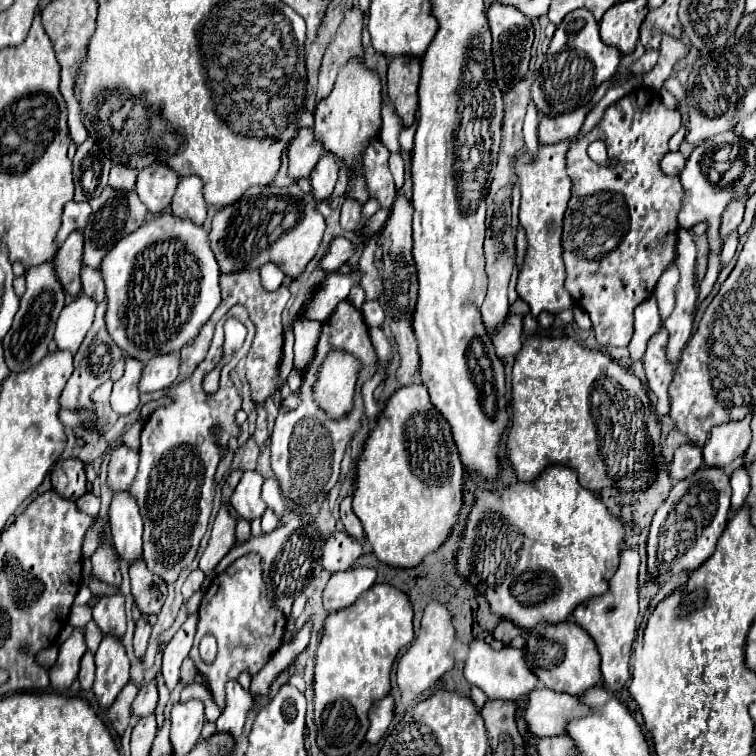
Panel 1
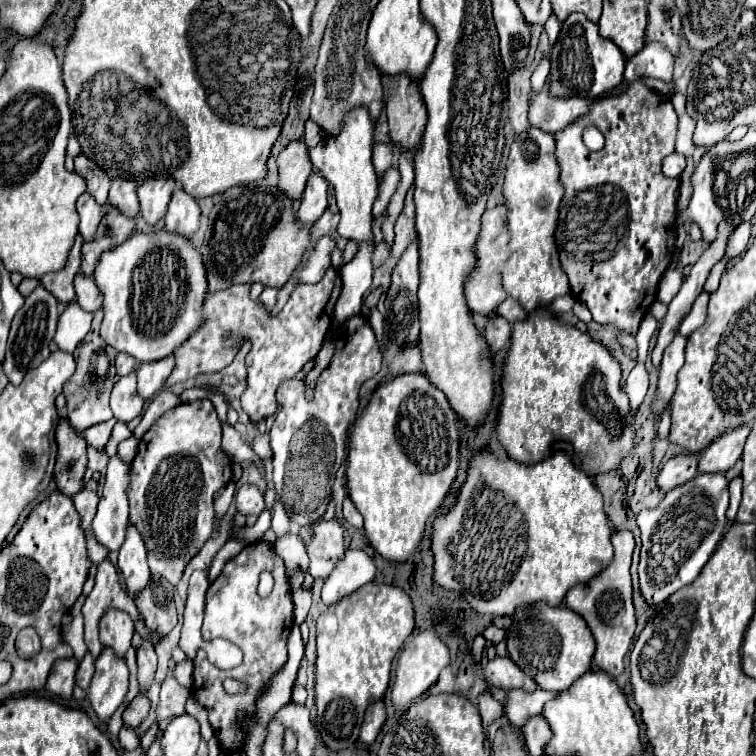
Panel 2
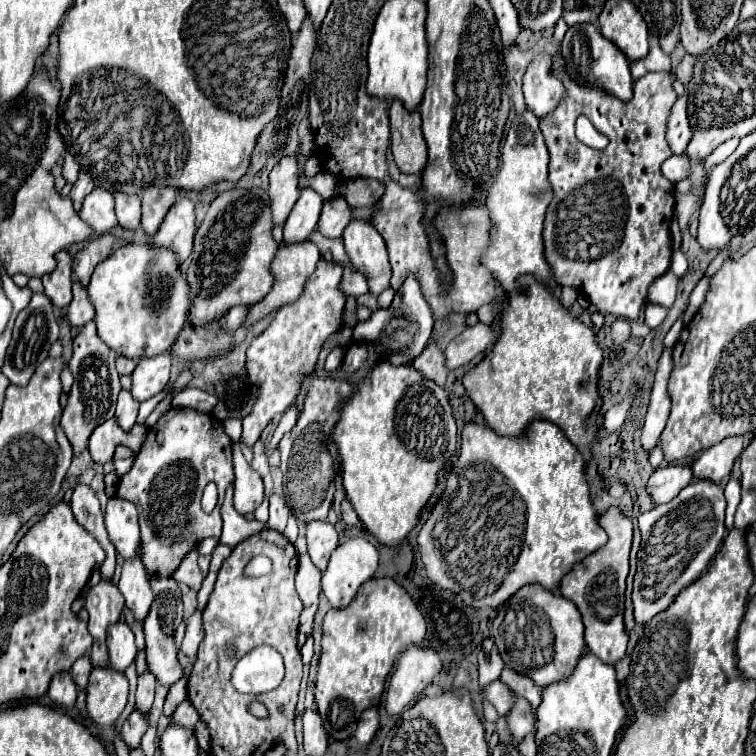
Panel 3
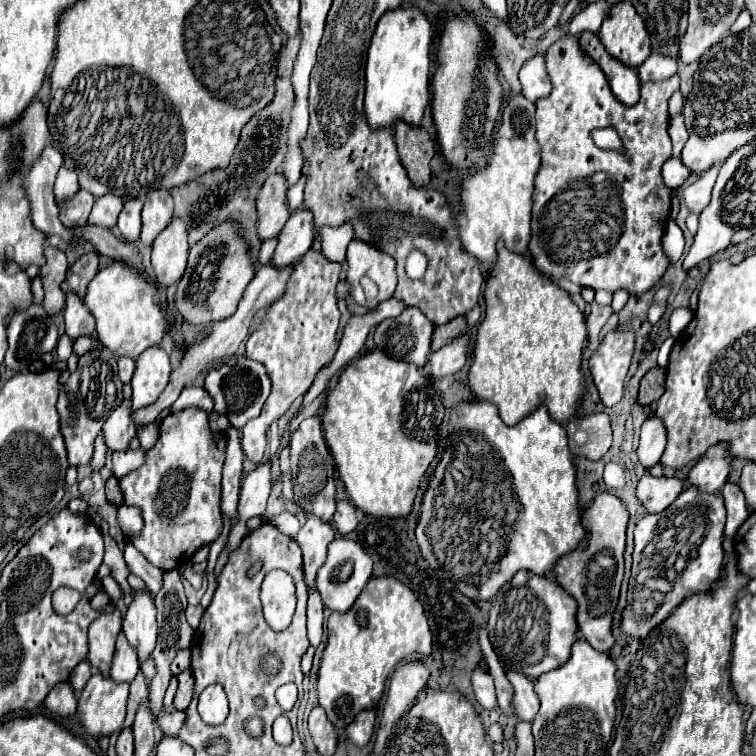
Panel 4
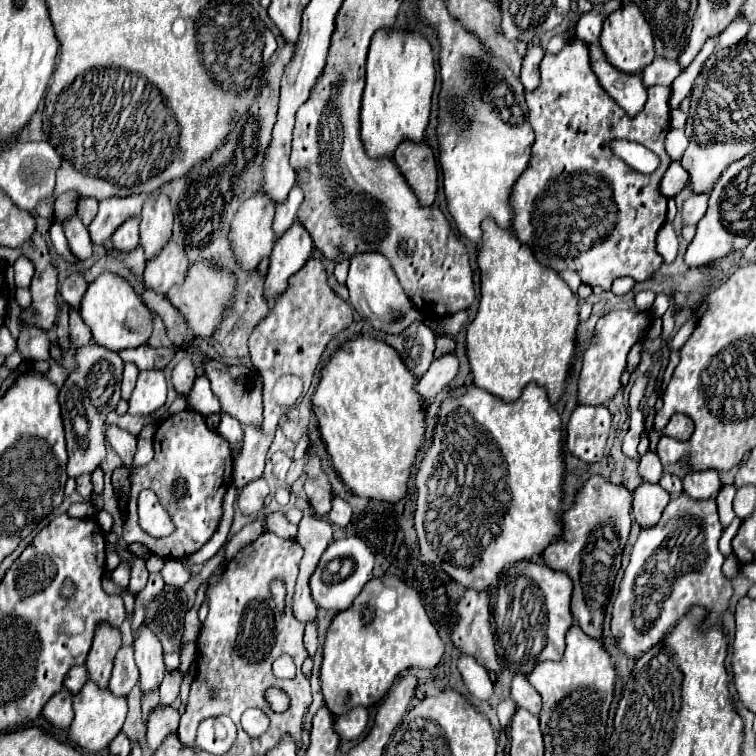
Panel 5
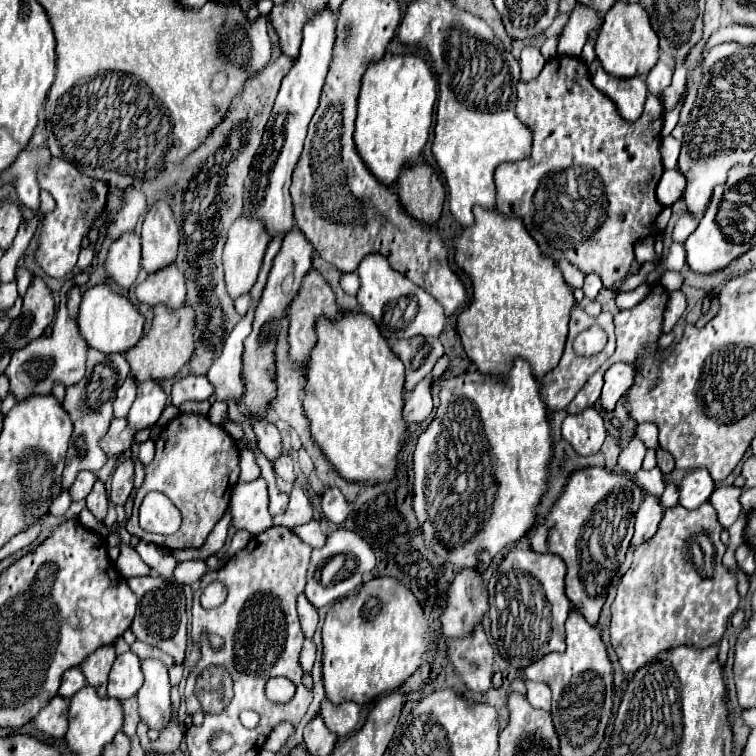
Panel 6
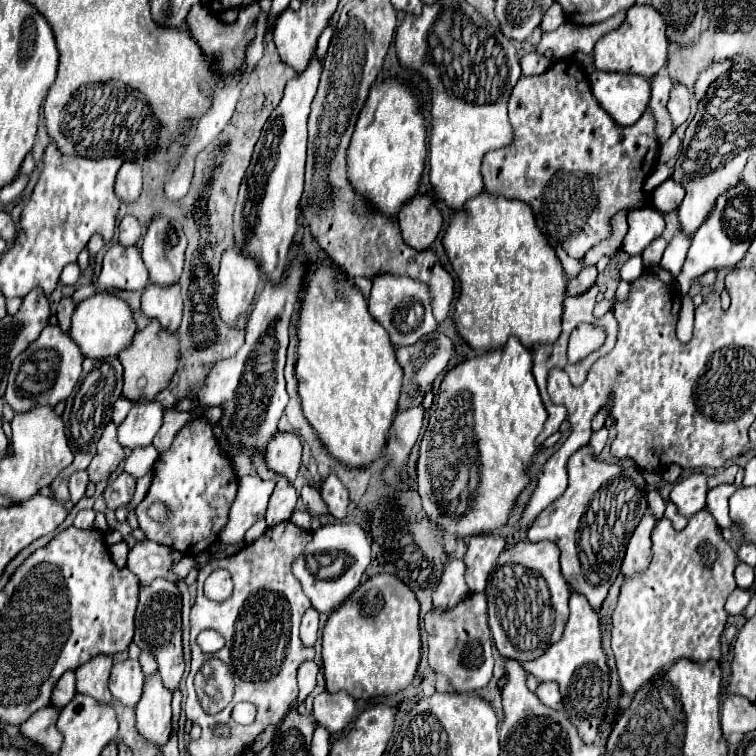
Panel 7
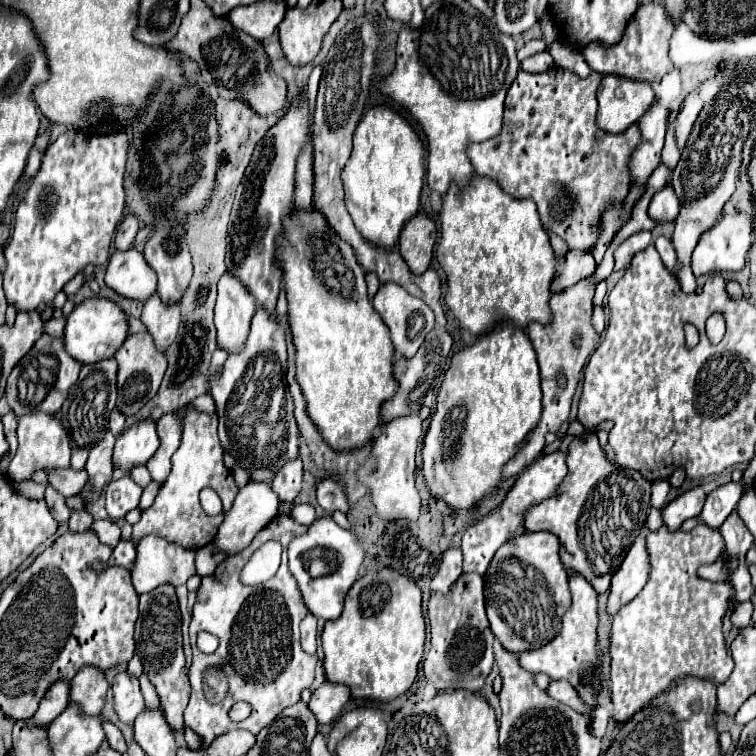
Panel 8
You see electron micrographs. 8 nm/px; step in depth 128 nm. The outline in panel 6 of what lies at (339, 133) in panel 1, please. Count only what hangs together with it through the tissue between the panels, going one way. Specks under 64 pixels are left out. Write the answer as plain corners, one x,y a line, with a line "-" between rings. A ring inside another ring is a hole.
380,254
366,256
358,268
360,276
360,292
358,292
358,304
364,314
372,316
382,332
384,338
390,342
402,340
402,338
414,338
414,336
424,336
424,338
438,338
440,332
446,326
446,316
440,304
418,284
408,280
404,274
396,272
388,260

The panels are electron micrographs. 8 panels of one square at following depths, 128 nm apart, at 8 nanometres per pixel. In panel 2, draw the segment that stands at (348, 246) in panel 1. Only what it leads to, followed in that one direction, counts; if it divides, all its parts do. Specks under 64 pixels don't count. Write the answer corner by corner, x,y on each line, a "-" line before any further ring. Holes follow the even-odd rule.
322,238
316,242
314,250
310,252
310,256
306,258
306,262
302,264
302,268
298,270
296,278
300,284
316,284
322,280
326,268
330,266
330,250
334,250
334,240
332,238

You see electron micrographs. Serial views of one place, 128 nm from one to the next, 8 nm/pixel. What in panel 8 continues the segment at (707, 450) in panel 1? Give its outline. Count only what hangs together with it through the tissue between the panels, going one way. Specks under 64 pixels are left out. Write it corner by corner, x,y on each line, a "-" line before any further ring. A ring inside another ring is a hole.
700,486
694,490
688,490
686,494
672,500
668,506
662,508
662,520
664,520
666,528
670,532
676,532
684,520
696,518
704,506
704,500
706,500
706,494

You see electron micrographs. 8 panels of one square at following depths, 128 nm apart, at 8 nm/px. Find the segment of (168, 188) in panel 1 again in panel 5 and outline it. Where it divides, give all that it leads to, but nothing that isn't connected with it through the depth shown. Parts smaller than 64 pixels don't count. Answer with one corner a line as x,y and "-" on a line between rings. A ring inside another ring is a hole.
158,192
148,194
146,202
144,202
144,208
142,208
142,220
140,220
140,246
144,248
146,260
156,258
160,254
160,250
170,242
172,222
174,222
174,216
172,216
172,206
170,206
168,196
158,194

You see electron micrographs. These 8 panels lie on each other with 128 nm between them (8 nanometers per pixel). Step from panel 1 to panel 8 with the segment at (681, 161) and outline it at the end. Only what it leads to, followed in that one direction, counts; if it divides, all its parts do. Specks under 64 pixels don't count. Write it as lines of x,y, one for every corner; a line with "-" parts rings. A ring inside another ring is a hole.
664,186
652,196
652,202
648,206
648,216
654,222
672,222
676,220
680,212
680,202
676,200
676,194
672,192
672,186

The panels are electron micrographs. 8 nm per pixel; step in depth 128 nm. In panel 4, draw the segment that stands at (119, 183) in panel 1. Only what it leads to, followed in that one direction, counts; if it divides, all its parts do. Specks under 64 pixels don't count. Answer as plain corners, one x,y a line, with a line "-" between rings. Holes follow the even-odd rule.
139,198
128,200
124,204
124,210
118,216
118,230
124,240
134,242
140,238
142,228
141,211
143,201

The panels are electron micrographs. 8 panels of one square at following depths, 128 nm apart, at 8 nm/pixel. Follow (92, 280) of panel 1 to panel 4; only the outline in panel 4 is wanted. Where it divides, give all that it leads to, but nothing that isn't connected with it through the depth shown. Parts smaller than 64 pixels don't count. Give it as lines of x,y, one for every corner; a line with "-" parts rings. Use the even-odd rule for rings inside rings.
72,292
66,296
66,310
64,310
64,320
66,320
66,334
70,338
80,338
88,336
94,332
94,318
84,306
84,302

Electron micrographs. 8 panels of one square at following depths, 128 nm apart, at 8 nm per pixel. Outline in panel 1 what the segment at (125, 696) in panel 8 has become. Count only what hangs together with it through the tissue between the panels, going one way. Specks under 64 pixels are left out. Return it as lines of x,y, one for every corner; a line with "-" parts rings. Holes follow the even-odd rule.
112,594
104,596
92,610
92,620
102,630
102,634
110,634
114,638
122,638
126,634
126,610
124,596

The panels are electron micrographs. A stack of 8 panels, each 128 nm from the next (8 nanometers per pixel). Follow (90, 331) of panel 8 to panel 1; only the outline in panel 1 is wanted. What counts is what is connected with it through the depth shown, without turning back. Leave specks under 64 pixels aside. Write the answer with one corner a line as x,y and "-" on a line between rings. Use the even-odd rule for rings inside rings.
172,214
154,216
132,234
118,240
116,246
104,256
100,274
106,284
108,334
126,356
132,356
144,364
154,356
178,352
182,346
190,344
220,304
220,270
212,250
208,248
208,232
190,220
180,220

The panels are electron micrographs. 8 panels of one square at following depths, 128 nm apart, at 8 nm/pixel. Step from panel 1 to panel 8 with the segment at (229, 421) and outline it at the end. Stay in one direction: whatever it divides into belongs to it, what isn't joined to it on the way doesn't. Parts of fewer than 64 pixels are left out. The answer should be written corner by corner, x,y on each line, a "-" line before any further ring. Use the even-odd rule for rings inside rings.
192,404
178,410
180,424
182,424
182,442
180,448
172,456
172,472
162,484
162,488
156,494
154,504
144,510
138,524
134,524
134,540
142,540
148,534
162,536
170,542
176,542
186,548
202,548
210,544
216,536
218,526
224,520
224,514
232,508
232,502
238,494
238,486
234,482
232,472
224,466
224,450
218,440
218,416
198,412
-
202,488
214,488
218,496
222,498
224,512
218,516
208,516
198,500
198,494

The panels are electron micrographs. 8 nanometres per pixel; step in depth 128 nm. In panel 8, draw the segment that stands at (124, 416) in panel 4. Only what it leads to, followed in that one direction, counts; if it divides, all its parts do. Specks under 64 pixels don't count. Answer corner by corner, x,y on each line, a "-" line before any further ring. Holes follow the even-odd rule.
122,476
120,480
112,480
106,488
106,510
112,520
124,518
132,508
140,504
142,488
130,478

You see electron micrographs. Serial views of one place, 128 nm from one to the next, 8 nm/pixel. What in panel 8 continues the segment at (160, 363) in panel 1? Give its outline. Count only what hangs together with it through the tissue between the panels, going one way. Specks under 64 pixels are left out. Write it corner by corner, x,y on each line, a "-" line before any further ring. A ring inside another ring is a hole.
152,420
138,422
116,438
112,464
114,468
120,468
126,474
130,474
132,468
146,464
154,456
158,446
160,440
156,434
156,422

